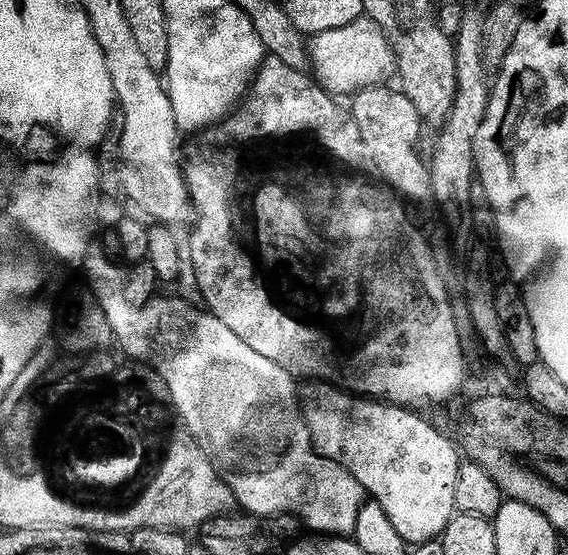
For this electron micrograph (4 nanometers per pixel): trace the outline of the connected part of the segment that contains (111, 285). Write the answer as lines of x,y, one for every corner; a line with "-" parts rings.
90,249
85,254
84,267
85,279
89,282
88,294
97,300
99,309
103,309
116,346
121,346
130,360
144,361
158,374
168,389
170,406
177,411
189,430
186,432
199,444
222,482
229,487
236,506
246,507
241,509
253,517
273,515
276,511
298,515
313,533
352,536
357,510
367,499
365,490
349,471
313,450
302,410
295,401
295,381
289,371
260,356
208,310
196,311
181,299
162,297
154,297
141,307
131,305
123,294
125,276
122,268
117,268
103,252

